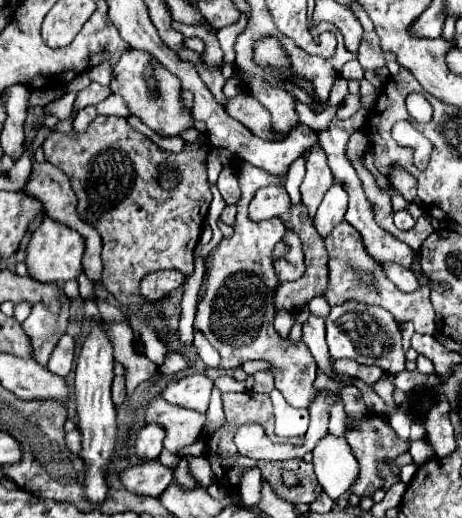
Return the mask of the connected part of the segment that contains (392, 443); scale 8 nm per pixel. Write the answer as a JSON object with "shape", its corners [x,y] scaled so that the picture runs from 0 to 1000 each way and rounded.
{"shape":[[[797,801],[788,809],[753,809],[753,859],[762,863],[762,875],[771,878],[775,894],[779,894],[779,921],[766,932],[766,944],[758,944],[762,952],[779,956],[779,959],[797,959],[805,956],[814,944],[827,940],[827,925],[814,913],[814,898],[840,882],[861,882],[870,875],[883,871],[883,855],[870,851],[866,844],[857,844],[857,836],[848,832],[848,824],[818,801]]]}

